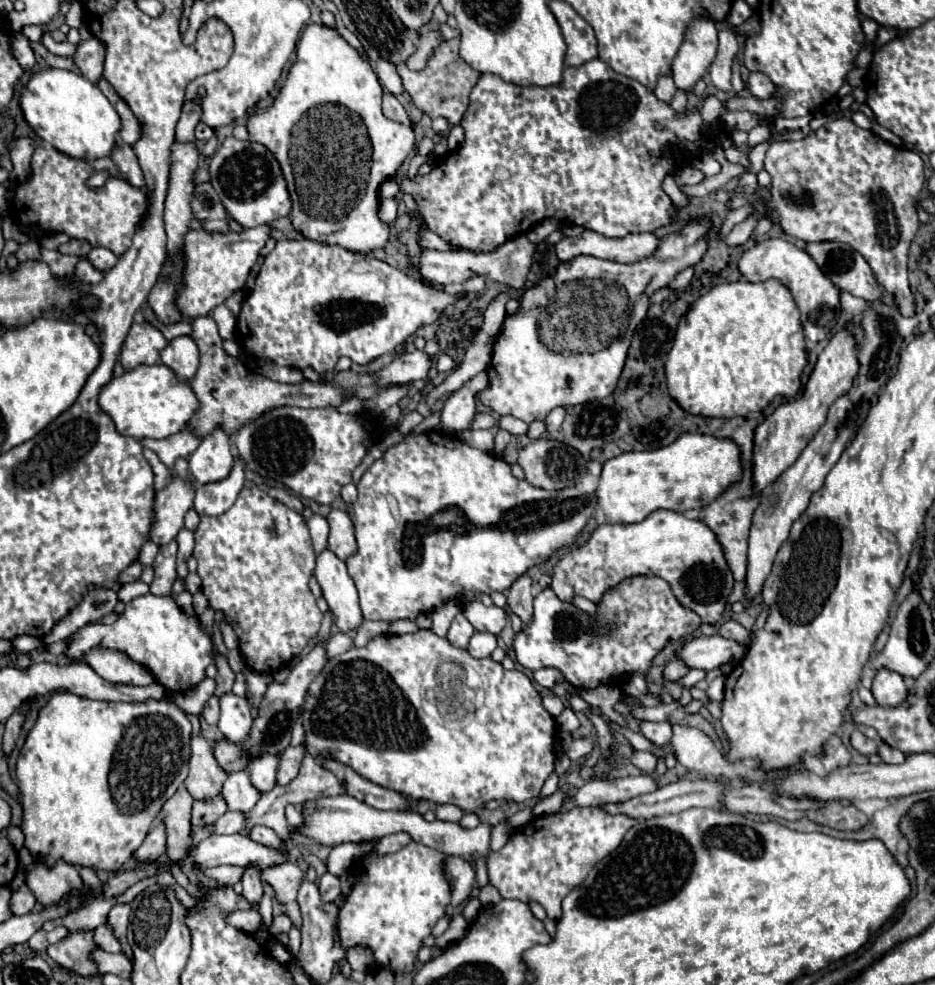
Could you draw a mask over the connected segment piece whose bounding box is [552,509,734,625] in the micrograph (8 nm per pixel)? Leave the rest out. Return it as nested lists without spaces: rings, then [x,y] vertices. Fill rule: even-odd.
[[[658,509],[640,523],[600,525],[588,543],[572,549],[558,561],[552,575],[552,589],[562,601],[582,595],[598,603],[598,599],[626,579],[626,575],[656,575],[666,579],[678,601],[710,625],[722,619],[734,587],[734,577],[716,533],[702,521],[688,519],[676,511]]]

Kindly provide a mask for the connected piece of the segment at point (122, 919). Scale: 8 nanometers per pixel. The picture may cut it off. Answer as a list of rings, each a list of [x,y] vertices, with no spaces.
[[[120,903],[120,905],[112,907],[110,913],[108,913],[108,925],[110,925],[110,929],[112,929],[112,935],[120,941],[124,955],[132,961],[132,949],[130,949],[130,945],[128,945],[128,941],[126,941],[128,913],[130,913],[130,903]]]

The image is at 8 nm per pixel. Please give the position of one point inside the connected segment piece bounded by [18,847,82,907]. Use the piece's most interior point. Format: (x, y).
(50, 884)

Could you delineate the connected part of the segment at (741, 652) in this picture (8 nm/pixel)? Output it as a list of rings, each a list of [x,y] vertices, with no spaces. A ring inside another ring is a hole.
[[[720,635],[696,637],[684,643],[680,659],[686,661],[692,669],[716,669],[732,659],[742,659],[748,653],[748,645],[742,645],[734,639],[724,639]]]

